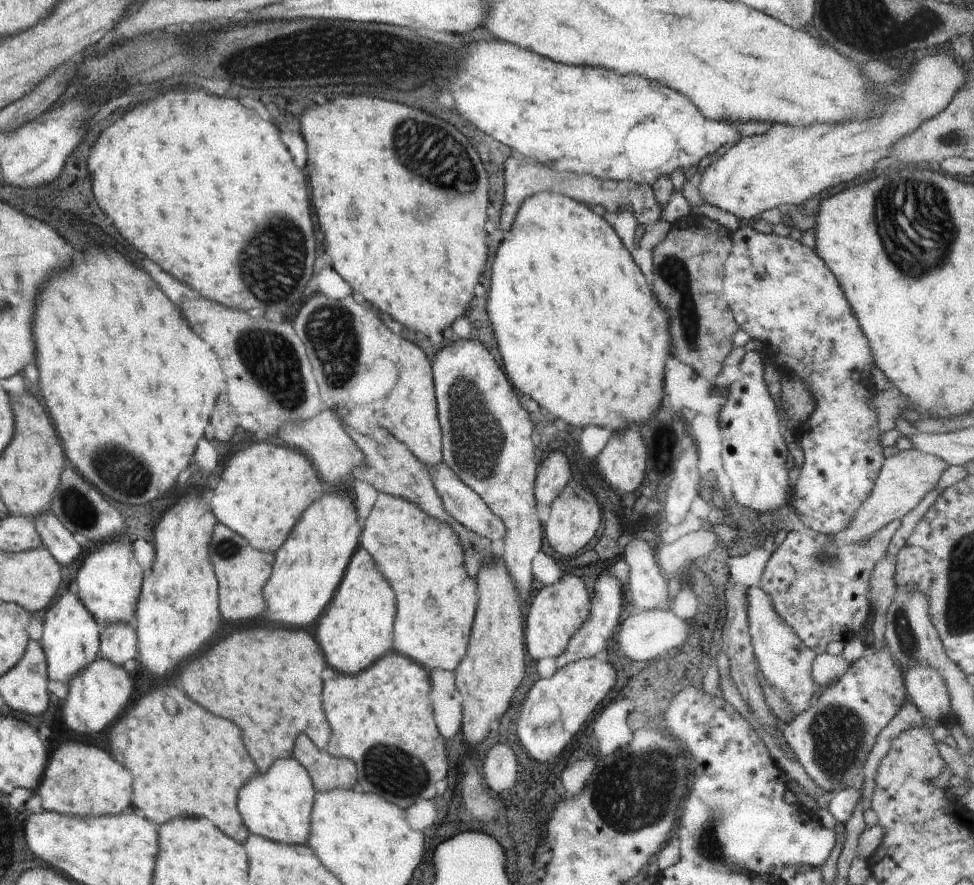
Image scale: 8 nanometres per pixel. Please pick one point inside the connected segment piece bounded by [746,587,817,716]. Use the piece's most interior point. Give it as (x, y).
(785, 661)

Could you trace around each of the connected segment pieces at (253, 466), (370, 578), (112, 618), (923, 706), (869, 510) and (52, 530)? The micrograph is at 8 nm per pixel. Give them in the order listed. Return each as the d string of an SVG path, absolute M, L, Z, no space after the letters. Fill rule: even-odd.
M272 442L255 443L238 450L212 488L211 511L218 523L243 536L252 547L275 553L288 538L304 510L327 489L303 453Z
M356 549L344 571L344 576L328 606L320 615L316 640L326 662L336 672L355 675L374 664L380 657L393 652L393 624L396 599L388 582L368 551Z
M116 539L97 545L96 550L86 556L78 569L79 599L92 612L92 616L102 624L128 623L134 616L140 596L143 566L136 560L130 540Z
M918 665L904 674L906 696L916 705L923 718L947 721L952 712L948 689L941 679L940 673L932 667Z
M918 449L900 451L893 457L885 458L872 492L855 512L852 524L840 533L828 535L829 539L844 543L864 542L884 528L884 525L890 524L894 519L902 519L918 506L928 492L936 488L938 479L948 466L949 464L941 458L920 452Z
M44 511L36 515L34 523L40 536L43 536L46 548L62 567L72 564L78 558L81 552L80 544L52 511Z

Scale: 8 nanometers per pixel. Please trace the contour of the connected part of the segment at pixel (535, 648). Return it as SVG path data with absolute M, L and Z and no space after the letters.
M563 574L554 584L544 586L533 593L525 608L526 648L534 660L556 658L565 651L570 637L579 630L589 617L591 598L580 578Z

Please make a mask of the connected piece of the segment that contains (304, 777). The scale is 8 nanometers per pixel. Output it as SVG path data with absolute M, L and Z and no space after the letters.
M294 758L276 760L266 774L254 776L238 792L238 812L249 834L282 844L306 845L316 790L308 771Z

